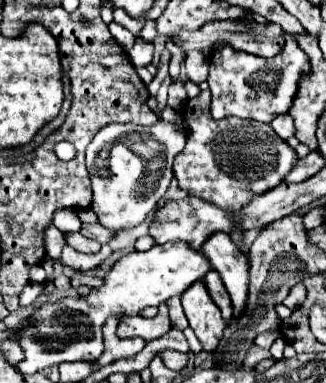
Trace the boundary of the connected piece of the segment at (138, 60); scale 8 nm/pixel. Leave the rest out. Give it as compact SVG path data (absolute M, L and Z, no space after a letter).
M141 34L135 36L135 46L129 50L133 66L149 66L153 60L153 42L145 44Z

